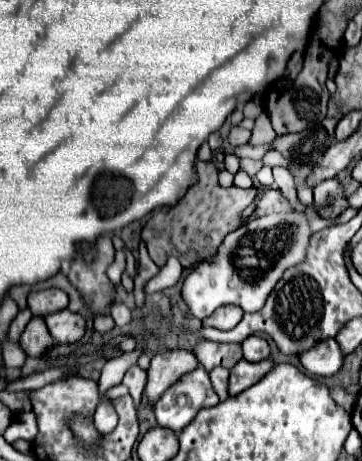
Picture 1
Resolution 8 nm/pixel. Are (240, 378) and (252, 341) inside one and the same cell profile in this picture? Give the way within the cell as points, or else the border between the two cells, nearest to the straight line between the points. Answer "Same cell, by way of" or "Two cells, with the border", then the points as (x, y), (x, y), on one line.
Two cells, with the border (244, 359), (247, 360), (247, 362), (255, 363), (261, 362), (261, 360), (266, 360), (267, 358), (271, 357)

